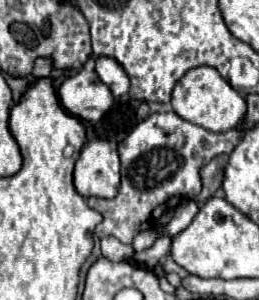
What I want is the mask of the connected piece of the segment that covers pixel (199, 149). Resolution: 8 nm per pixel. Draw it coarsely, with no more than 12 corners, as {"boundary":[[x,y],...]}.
{"boundary":[[157,112],[117,146],[119,194],[87,200],[95,236],[131,244],[201,192],[219,134]]}

